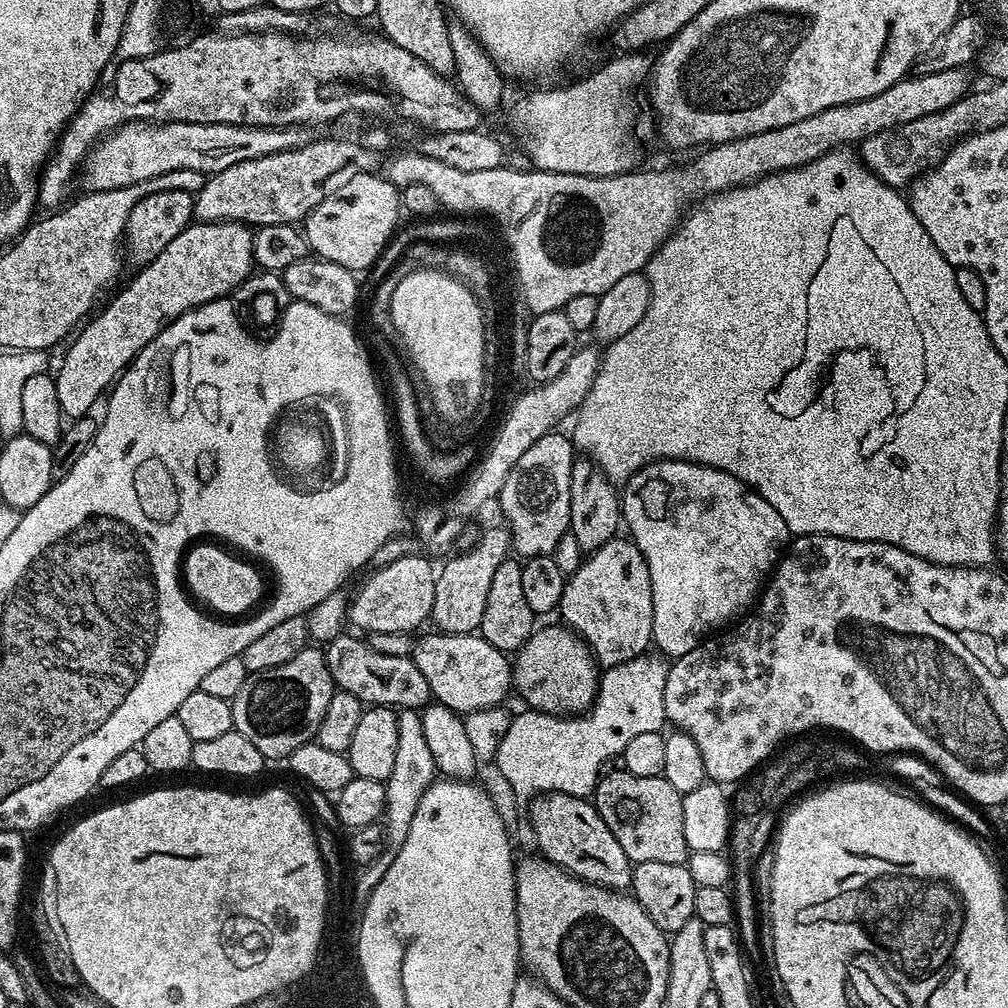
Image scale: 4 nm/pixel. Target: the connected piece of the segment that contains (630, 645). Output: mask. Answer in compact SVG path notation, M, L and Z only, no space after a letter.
M628 538L606 542L585 560L573 576L565 579L558 615L587 644L597 665L613 668L649 651L652 644L654 598L650 570L638 546Z

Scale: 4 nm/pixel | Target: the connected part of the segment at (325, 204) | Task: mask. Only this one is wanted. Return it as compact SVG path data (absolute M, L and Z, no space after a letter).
M359 172L354 174L354 178L350 178L350 182L346 182L344 186L332 189L326 198L322 198L322 202L318 202L318 206L314 206L310 215L304 217L302 221L304 241L319 259L338 262L338 266L346 266L346 270L364 274L368 272L380 252L392 239L393 233L397 231L401 223L400 216L402 217L400 189L376 172Z

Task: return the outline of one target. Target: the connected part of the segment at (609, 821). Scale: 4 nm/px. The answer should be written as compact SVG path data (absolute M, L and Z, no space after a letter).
M623 770L605 771L596 782L594 803L602 822L610 826L610 834L618 838L618 846L626 850L626 858L633 865L642 862L687 861L689 850L686 846L686 834L682 834L682 793L674 790L663 776L638 778Z

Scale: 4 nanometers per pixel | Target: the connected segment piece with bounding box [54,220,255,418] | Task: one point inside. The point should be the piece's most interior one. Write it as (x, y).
(206, 261)

